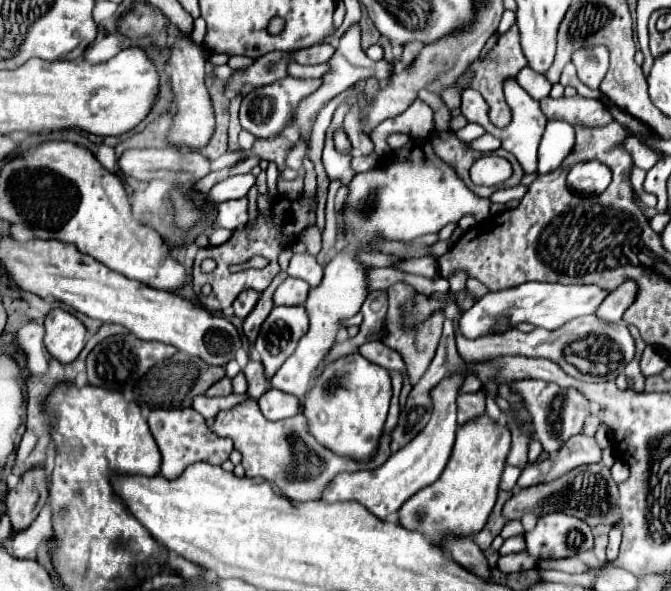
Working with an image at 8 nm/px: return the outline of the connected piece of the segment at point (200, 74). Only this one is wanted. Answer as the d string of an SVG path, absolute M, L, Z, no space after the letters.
M179 33L171 45L169 45L169 75L173 81L173 93L175 93L175 119L173 119L173 127L169 133L169 141L177 147L177 149L185 149L185 147L203 147L207 145L213 127L215 127L215 115L213 115L213 105L209 99L209 93L205 89L205 57L203 57L203 49L201 45L193 43L191 37Z

